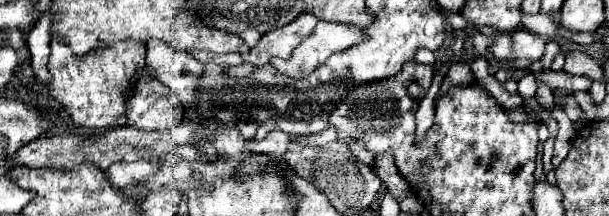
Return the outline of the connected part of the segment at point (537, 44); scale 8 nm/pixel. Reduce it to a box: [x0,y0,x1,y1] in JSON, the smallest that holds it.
[501,30,547,70]

